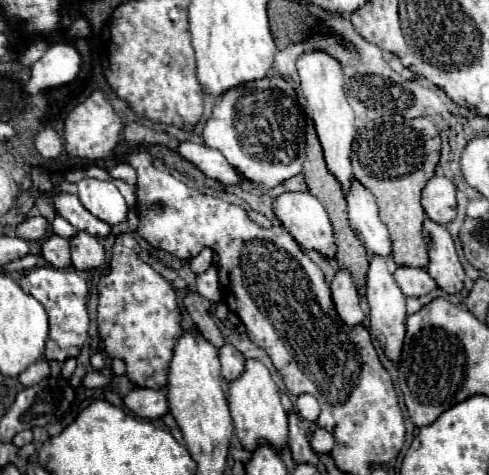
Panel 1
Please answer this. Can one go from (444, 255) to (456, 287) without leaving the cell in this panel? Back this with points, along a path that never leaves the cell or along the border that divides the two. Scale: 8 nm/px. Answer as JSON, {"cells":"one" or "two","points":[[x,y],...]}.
{"cells":"one","points":[[456,281]]}

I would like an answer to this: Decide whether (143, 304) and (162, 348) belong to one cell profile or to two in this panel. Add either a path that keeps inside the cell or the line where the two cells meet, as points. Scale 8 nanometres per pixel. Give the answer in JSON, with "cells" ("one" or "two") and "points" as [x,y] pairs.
{"cells":"one","points":[[145,323]]}

